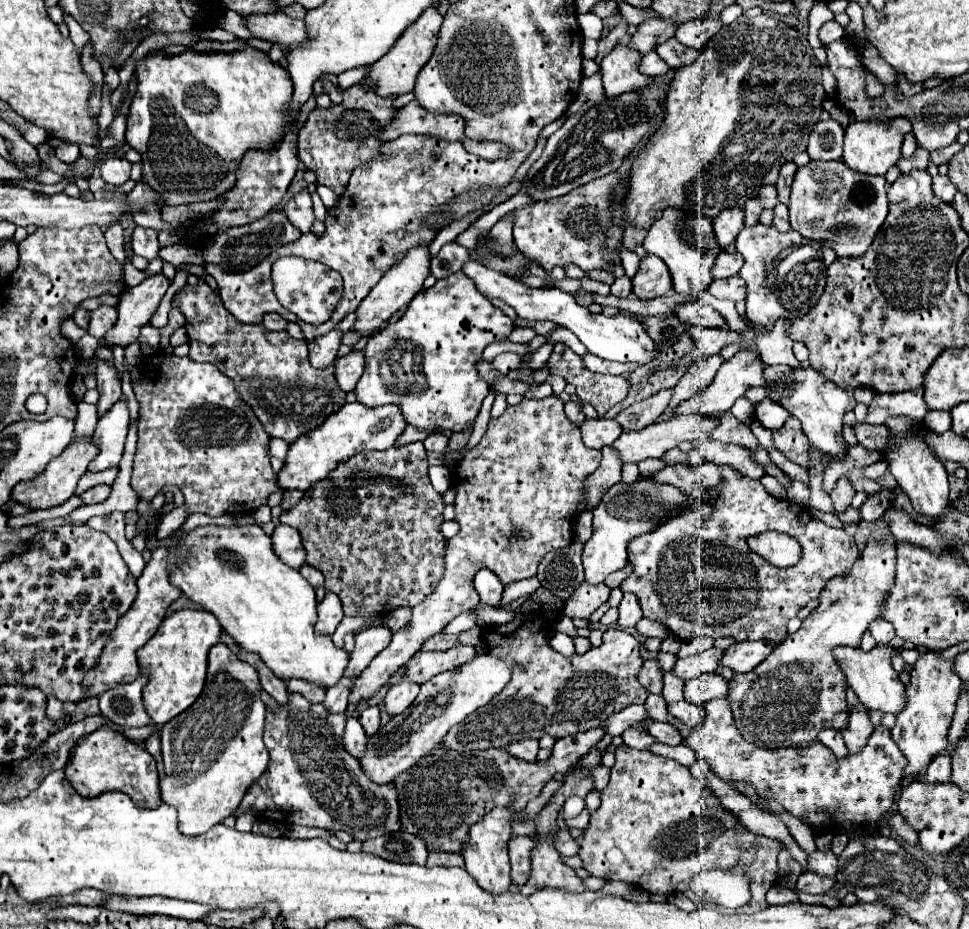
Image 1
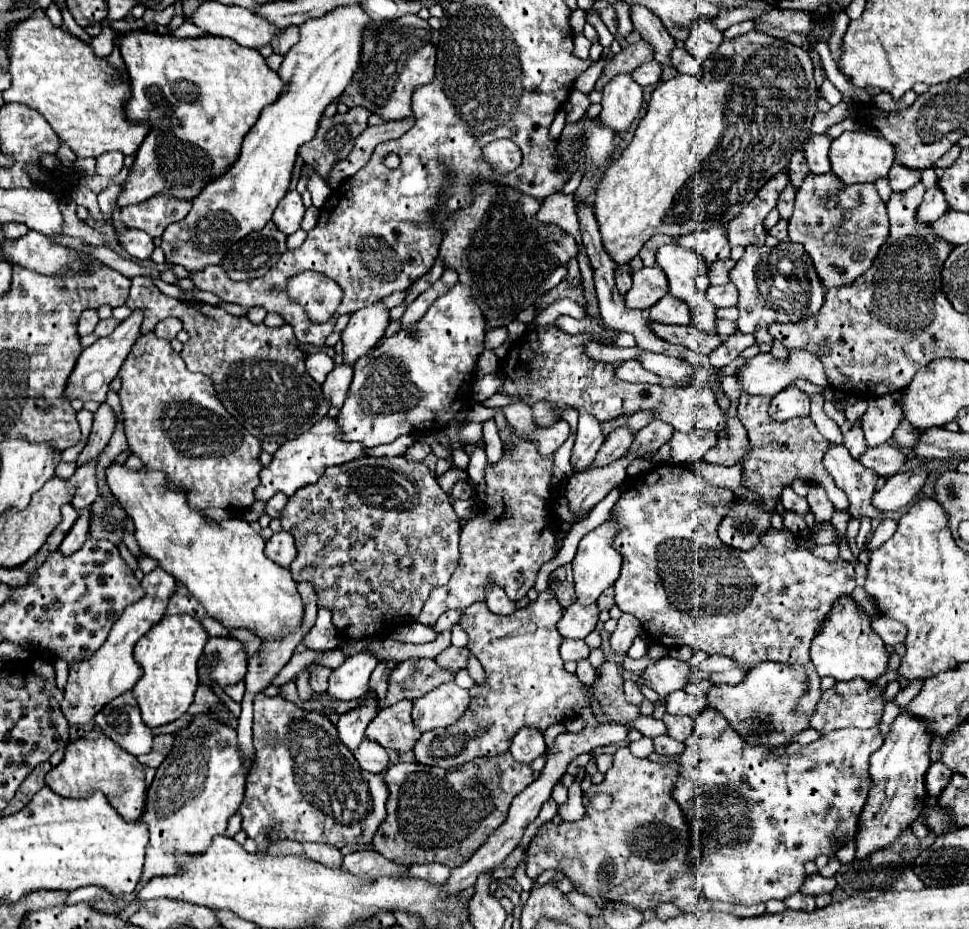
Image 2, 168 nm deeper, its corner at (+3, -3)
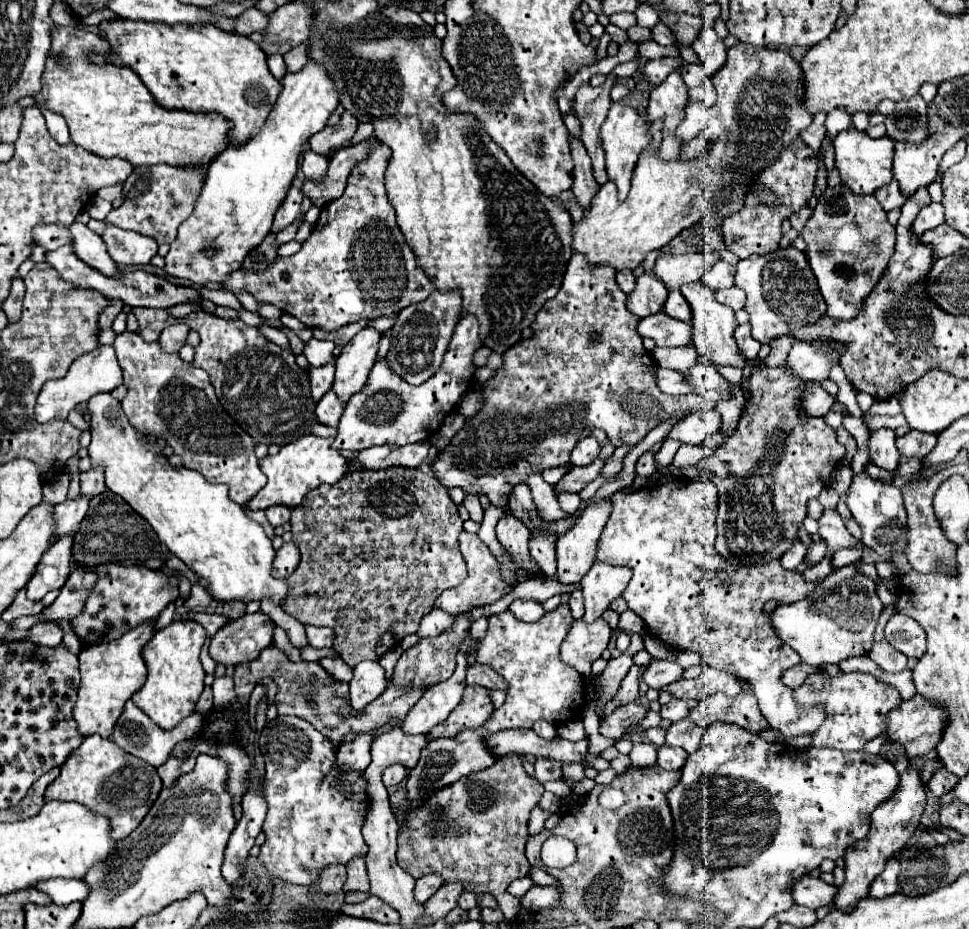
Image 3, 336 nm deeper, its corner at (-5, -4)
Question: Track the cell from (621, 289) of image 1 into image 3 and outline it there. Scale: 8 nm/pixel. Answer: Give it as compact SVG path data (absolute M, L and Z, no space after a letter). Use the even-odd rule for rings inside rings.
M620 270L616 272L616 282L618 282L618 288L624 292L624 294L630 294L636 286L636 278L632 274L632 270Z

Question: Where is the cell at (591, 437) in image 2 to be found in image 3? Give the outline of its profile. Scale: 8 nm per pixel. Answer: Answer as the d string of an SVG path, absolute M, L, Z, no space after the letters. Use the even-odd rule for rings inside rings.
M588 436L588 438L580 440L580 442L574 446L570 462L572 462L574 466L586 466L586 464L592 464L598 454L600 454L600 446L598 446L596 438L594 438L594 436Z

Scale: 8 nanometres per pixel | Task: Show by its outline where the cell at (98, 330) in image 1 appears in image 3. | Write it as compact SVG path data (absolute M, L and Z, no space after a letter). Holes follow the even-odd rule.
M132 332L118 334L114 348L122 366L124 386L128 388L122 410L136 430L162 436L182 456L186 468L198 470L212 484L228 484L230 498L242 506L264 488L266 476L254 456L254 440L244 430L238 430L220 406L214 386L202 368L182 362L178 354L168 354L158 342L144 342L142 336Z

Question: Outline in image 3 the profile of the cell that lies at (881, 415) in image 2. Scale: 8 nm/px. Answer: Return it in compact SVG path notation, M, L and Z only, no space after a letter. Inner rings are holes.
M886 428L876 430L870 436L872 462L890 474L896 472L898 460L900 460L900 452L894 448L894 440L896 440L894 430L886 430Z

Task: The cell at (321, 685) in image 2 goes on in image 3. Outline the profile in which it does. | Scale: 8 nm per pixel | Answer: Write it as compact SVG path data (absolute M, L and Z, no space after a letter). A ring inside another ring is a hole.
M340 656L336 658L322 658L320 664L326 668L328 674L332 674L340 682L350 682L354 676L354 668L350 668Z

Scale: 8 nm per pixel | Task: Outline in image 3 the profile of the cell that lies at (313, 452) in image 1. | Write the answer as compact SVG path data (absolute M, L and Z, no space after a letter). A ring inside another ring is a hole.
M304 436L296 442L282 446L276 456L264 456L260 460L260 468L266 474L268 482L248 502L248 510L266 510L274 504L296 508L310 490L318 488L320 484L336 484L342 478L342 474L348 472L346 458L342 458L340 452L330 448L330 440L318 436Z

